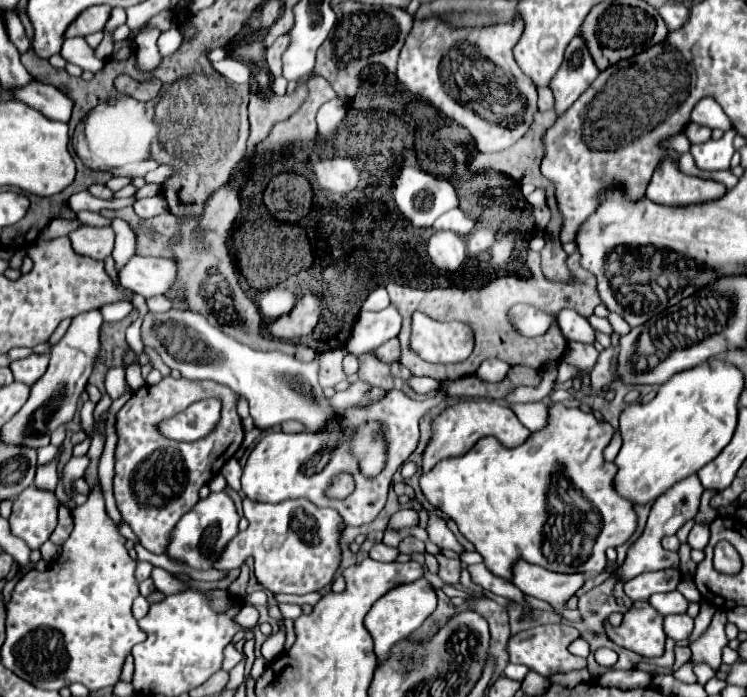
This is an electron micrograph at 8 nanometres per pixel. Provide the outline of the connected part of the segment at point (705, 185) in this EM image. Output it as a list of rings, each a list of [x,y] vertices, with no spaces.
[[[662,161],[654,173],[646,197],[654,203],[668,207],[688,207],[698,203],[716,201],[726,195],[726,187],[712,179],[688,177],[674,161]]]

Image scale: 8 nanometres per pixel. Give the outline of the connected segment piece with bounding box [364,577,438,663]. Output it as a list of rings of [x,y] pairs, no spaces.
[[[418,579],[414,583],[406,583],[406,585],[398,585],[394,587],[394,591],[388,591],[386,595],[382,595],[370,609],[370,613],[366,615],[364,623],[368,627],[368,631],[372,633],[374,639],[374,651],[378,661],[386,661],[390,657],[390,649],[400,641],[406,639],[412,631],[416,631],[436,609],[438,605],[438,597],[434,587],[430,585],[428,579]]]

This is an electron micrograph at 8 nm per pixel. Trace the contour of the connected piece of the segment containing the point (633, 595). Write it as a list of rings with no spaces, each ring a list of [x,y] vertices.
[[[664,569],[664,571],[656,571],[656,573],[642,573],[642,575],[630,579],[624,585],[624,593],[634,603],[636,601],[646,601],[654,593],[676,591],[680,581],[682,581],[682,573],[678,569]]]

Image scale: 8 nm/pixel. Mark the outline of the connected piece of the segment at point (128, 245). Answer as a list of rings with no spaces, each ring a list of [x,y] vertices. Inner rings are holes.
[[[112,219],[112,229],[115,232],[115,244],[112,252],[114,263],[116,263],[116,273],[122,269],[122,265],[128,263],[128,259],[136,251],[136,237],[130,229],[130,225],[124,219]]]

